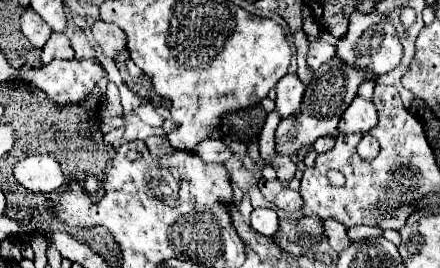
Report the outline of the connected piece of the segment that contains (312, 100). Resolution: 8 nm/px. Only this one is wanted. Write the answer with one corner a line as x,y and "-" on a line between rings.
332,57
326,61
318,71
314,71
312,83
306,87
304,101
300,111
294,115
294,119
282,119
276,129
276,151
280,155
296,155
302,145
312,145
318,137
328,135
336,129
344,109
354,101
358,95
358,87
364,81
374,81
376,75
366,69
356,69
354,65
346,65
338,57

